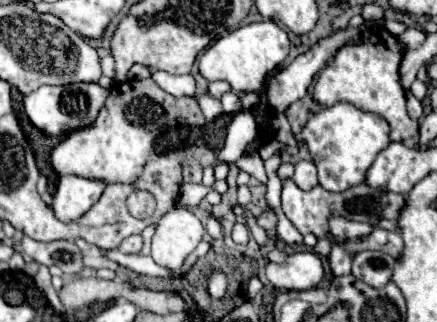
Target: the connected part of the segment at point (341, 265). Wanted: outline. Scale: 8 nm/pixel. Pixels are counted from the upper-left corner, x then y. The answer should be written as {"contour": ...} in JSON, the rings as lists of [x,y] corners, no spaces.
{"contour":[[[332,244],[332,252],[328,256],[330,260],[330,268],[334,276],[346,276],[350,274],[350,266],[352,266],[352,256],[338,244]]]}

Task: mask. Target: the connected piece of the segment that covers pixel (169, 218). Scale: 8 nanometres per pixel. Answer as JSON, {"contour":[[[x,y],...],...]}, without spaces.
{"contour":[[[176,204],[158,220],[152,236],[152,258],[158,266],[176,270],[196,250],[202,236],[202,222],[188,208]]]}

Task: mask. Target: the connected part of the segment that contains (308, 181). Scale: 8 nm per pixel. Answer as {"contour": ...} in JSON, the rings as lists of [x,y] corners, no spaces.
{"contour":[[[300,160],[296,164],[296,172],[292,176],[292,180],[296,182],[298,188],[308,190],[314,188],[318,184],[318,176],[316,176],[316,164],[312,160]]]}

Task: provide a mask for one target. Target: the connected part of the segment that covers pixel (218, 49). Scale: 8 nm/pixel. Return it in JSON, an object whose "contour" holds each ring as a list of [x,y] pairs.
{"contour":[[[262,20],[242,26],[230,32],[228,36],[220,38],[200,56],[198,66],[200,74],[210,82],[226,80],[234,92],[258,92],[264,86],[268,72],[272,72],[288,56],[288,50],[290,50],[288,34],[276,22]]]}

